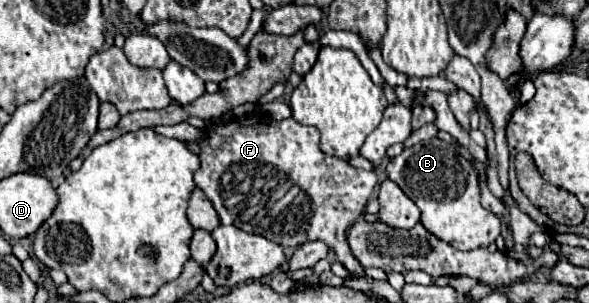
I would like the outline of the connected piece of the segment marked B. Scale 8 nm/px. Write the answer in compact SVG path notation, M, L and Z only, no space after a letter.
M436 137L430 141L420 141L414 147L406 147L398 157L390 159L390 163L386 165L386 173L388 179L392 179L418 205L418 209L422 211L422 225L438 239L450 243L452 247L460 251L472 251L478 247L488 247L500 235L502 221L492 211L480 205L480 185L472 165L452 145L444 143L442 139Z

